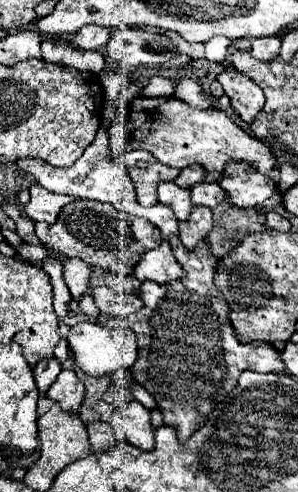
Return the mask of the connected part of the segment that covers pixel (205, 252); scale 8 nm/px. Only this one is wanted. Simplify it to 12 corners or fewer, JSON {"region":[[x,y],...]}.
{"region":[[208,243],[186,271],[142,283],[126,319],[132,367],[186,443],[242,371],[282,371],[270,343],[238,343]]}

